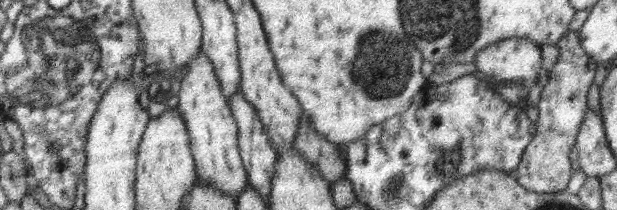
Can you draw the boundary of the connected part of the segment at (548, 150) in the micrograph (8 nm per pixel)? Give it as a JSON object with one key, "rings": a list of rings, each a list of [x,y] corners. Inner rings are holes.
{"rings":[[[577,33],[566,34],[556,45],[560,49],[560,55],[556,64],[548,71],[549,80],[541,92],[535,135],[521,155],[516,170],[513,170],[518,184],[535,193],[557,193],[567,189],[573,173],[568,154],[575,146],[584,113],[588,108],[588,92],[594,82],[597,67],[596,62],[586,55]]]}

